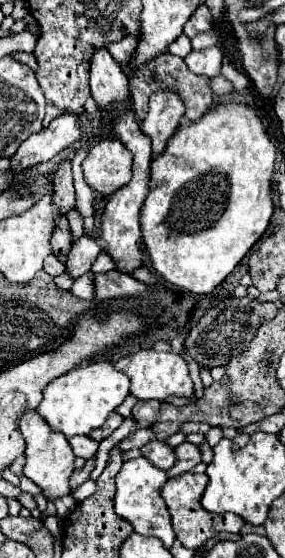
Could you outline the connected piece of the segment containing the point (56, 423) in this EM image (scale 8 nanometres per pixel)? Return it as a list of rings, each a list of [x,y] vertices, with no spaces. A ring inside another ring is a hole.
[[[87,362],[49,382],[43,390],[43,400],[37,412],[67,438],[75,434],[89,434],[91,430],[103,426],[109,412],[115,410],[129,396],[129,384],[129,378],[121,374],[121,370],[117,370],[113,362]]]

